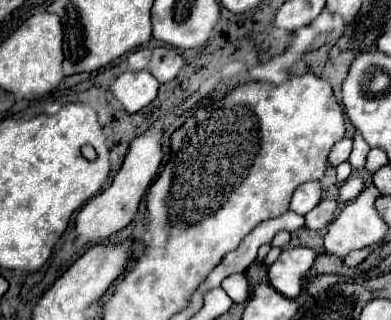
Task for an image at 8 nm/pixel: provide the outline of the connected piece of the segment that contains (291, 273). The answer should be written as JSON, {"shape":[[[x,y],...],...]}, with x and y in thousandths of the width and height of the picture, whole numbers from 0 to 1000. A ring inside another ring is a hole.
{"shape":[[[783,769],[721,781],[716,806],[685,844],[691,888],[716,919],[726,919],[737,931],[757,931],[772,906],[772,875],[777,875],[783,850],[793,844],[803,806],[808,806],[808,788]]]}

